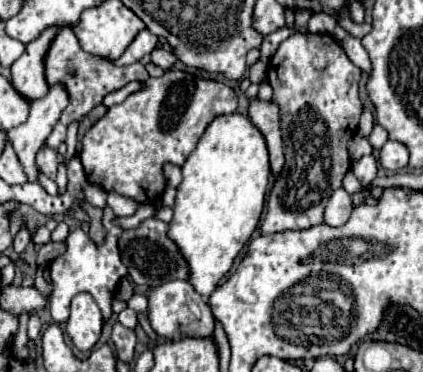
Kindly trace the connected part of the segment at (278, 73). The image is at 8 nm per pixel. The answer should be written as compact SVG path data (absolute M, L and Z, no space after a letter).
M294 34L288 37L280 44L270 61L270 66L267 81L274 88L272 100L278 102L282 114L282 140L286 162L268 198L268 214L260 226L264 234L304 230L324 222L322 214L326 202L330 194L342 186L342 180L350 170L346 142L356 134L356 126L362 112L362 102L358 98L358 82L362 72L348 60L344 48L330 34Z

